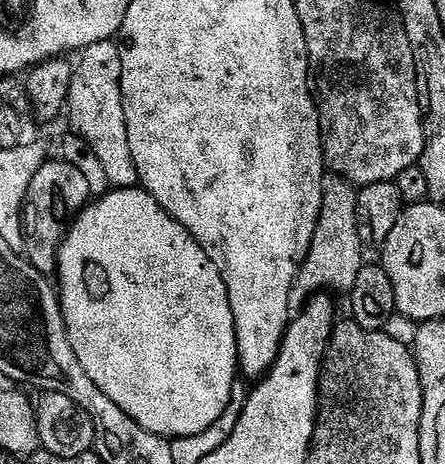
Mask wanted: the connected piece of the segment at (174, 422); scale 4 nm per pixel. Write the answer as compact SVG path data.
M142 186L133 188L117 188L107 191L103 196L92 199L87 207L71 221L67 236L63 240L63 245L59 248L59 263L57 265L57 277L59 276L59 284L57 280L57 295L59 297L60 305L63 309L63 321L67 327L67 337L73 346L73 350L77 354L77 362L83 368L83 374L86 379L89 379L100 388L117 406L121 406L121 410L125 410L125 414L129 414L129 418L133 418L133 422L137 422L145 430L149 430L154 436L162 436L164 438L176 438L181 436L191 436L201 434L202 431L209 430L211 426L219 418L221 418L223 411L227 408L233 384L237 379L237 365L239 362L239 347L235 341L235 319L233 318L233 310L229 310L229 294L225 290L225 282L221 278L221 274L213 266L213 262L209 258L209 254L205 254L205 250L200 244L195 241L193 234L189 234L189 230L185 230L185 226L181 226L181 222L177 222L170 216L165 209L157 202L157 198L150 196Z

